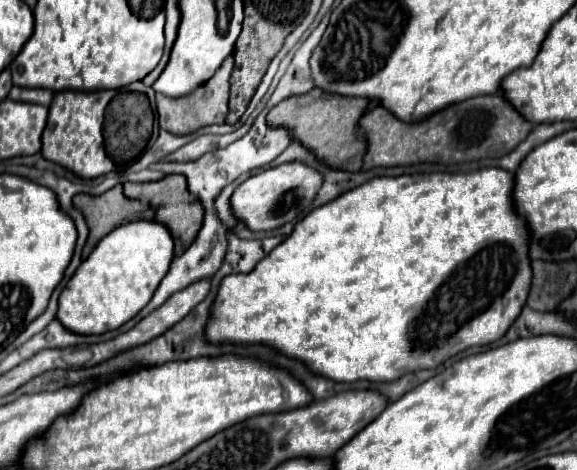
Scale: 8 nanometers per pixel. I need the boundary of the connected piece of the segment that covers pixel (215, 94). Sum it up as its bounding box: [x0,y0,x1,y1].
[156,56,234,134]

